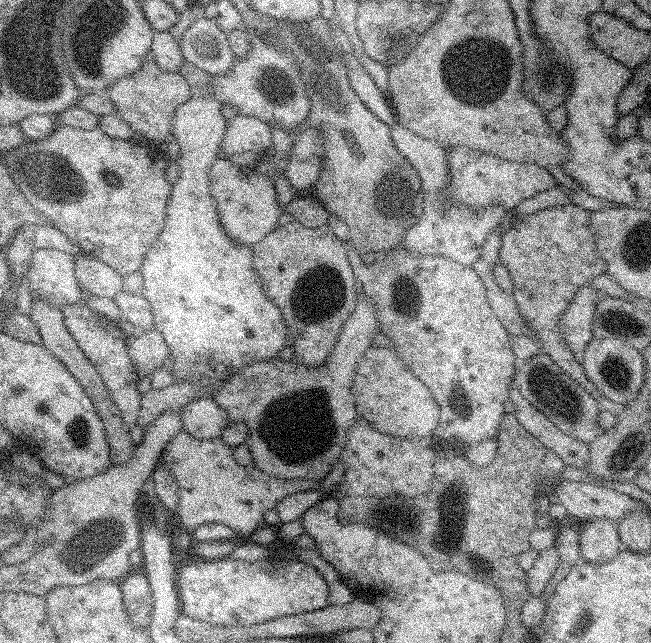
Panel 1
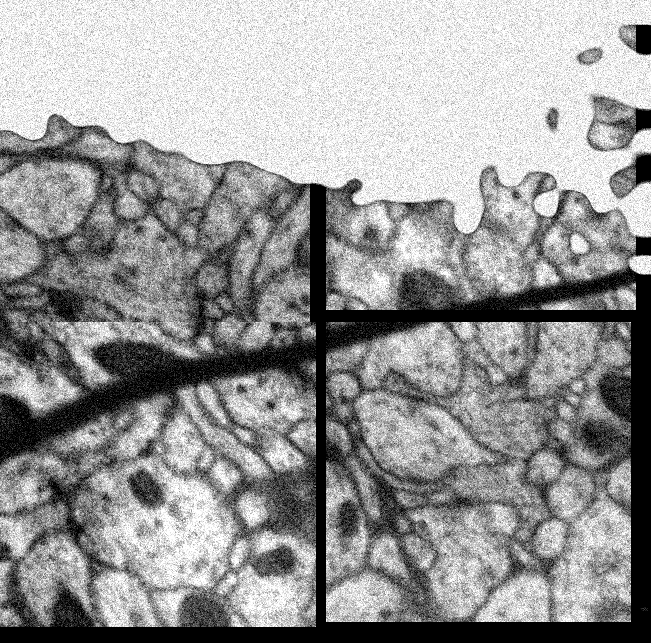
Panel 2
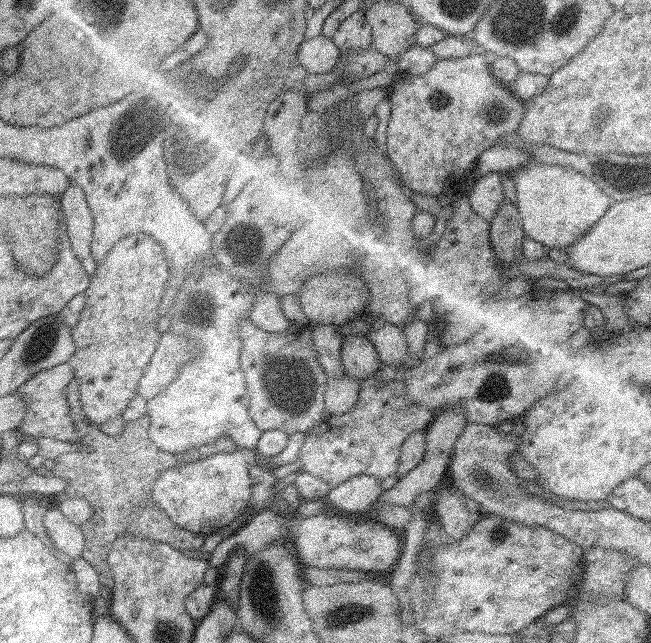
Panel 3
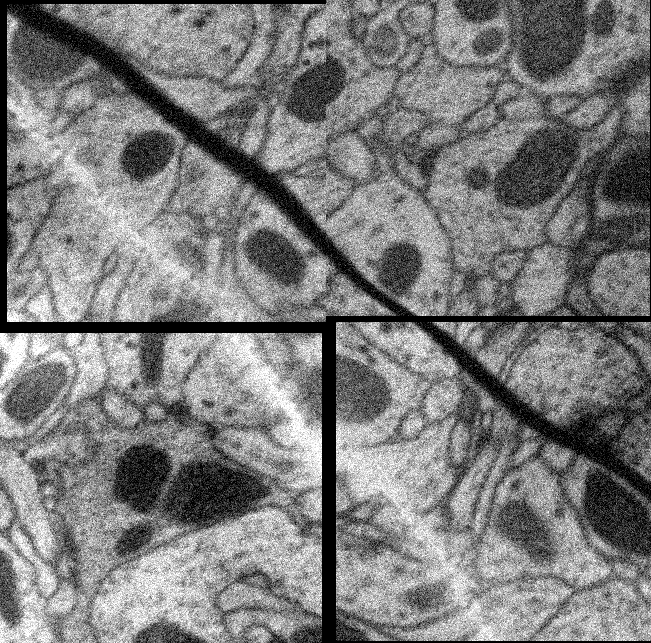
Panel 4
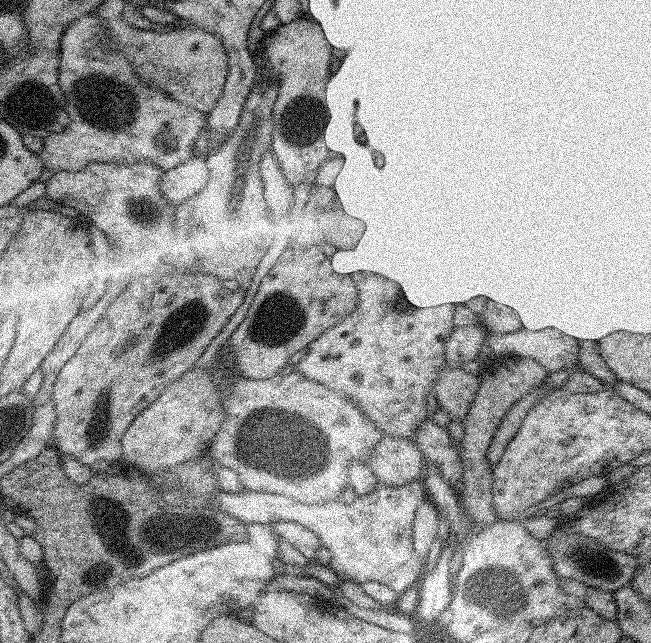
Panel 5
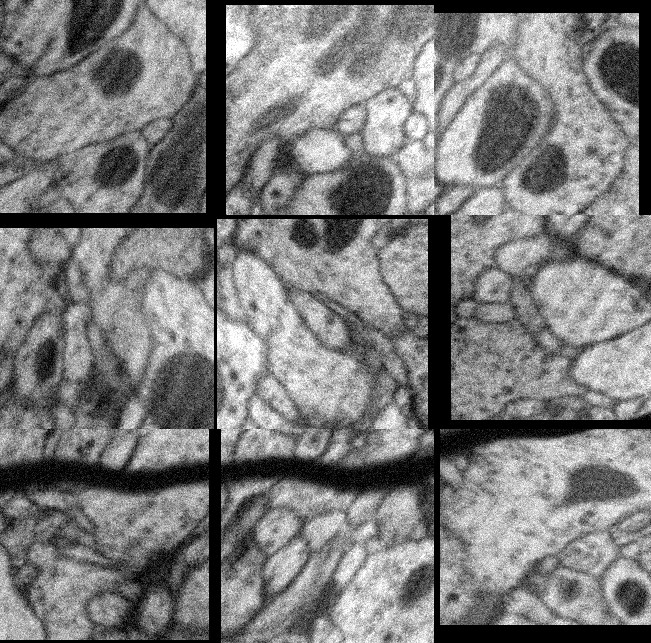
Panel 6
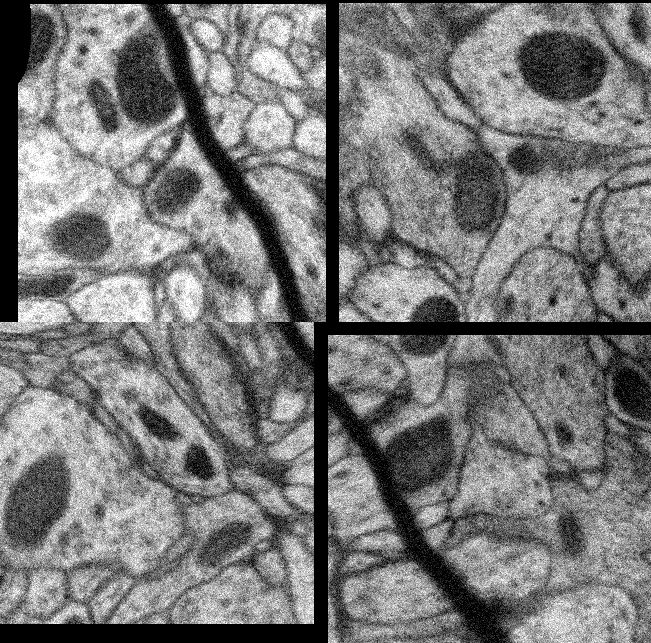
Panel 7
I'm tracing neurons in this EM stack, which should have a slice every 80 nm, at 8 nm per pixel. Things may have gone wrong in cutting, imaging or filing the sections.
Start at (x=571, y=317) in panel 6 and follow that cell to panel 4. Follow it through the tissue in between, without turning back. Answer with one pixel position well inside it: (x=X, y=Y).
(x=626, y=281)

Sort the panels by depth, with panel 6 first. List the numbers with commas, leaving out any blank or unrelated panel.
6, 2, 3, 7, 1, 5, 4

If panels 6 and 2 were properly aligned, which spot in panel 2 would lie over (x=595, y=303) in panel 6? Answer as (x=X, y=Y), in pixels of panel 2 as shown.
(x=48, y=188)

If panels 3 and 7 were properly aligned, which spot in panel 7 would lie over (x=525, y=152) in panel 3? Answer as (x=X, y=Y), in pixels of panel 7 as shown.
(x=149, y=242)

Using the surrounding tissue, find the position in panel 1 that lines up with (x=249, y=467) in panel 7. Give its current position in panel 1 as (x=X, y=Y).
(x=129, y=442)

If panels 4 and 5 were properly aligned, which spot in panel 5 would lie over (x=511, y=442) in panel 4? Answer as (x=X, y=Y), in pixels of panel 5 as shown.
(x=482, y=520)

